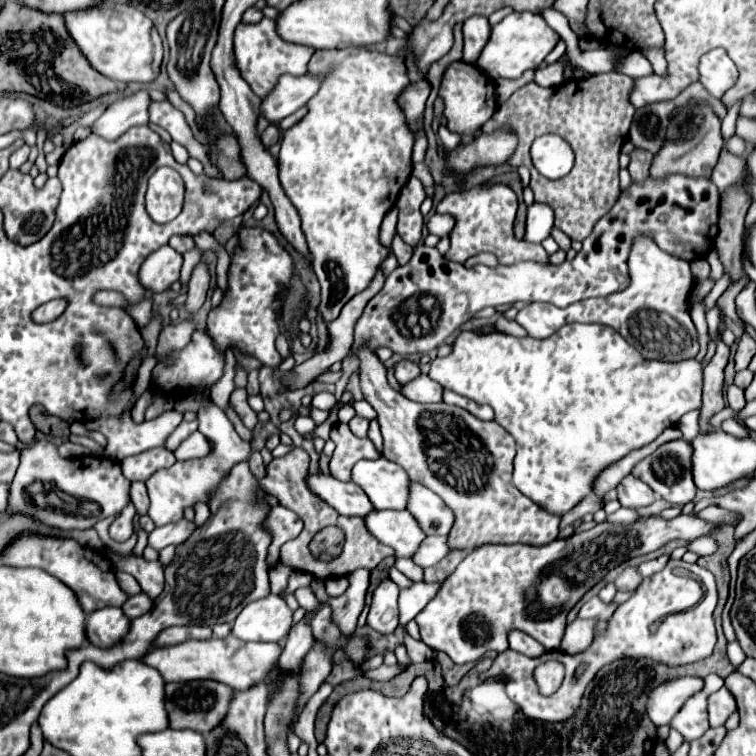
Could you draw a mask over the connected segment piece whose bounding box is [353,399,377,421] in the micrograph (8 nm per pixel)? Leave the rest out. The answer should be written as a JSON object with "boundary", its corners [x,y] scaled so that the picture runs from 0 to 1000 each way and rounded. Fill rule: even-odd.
{"boundary":[[[480,528],[480,530],[470,530],[467,533],[467,538],[470,538],[470,544],[472,544],[472,549],[478,549],[478,552],[483,552],[483,554],[496,554],[499,552],[499,546],[496,546],[496,541]]]}

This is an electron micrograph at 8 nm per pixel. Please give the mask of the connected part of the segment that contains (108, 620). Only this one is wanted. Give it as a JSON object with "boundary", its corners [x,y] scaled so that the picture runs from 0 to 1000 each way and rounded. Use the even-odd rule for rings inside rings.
{"boundary":[[[139,803],[115,816],[115,845],[134,858],[160,851],[171,832],[173,819],[168,819],[157,803]]]}

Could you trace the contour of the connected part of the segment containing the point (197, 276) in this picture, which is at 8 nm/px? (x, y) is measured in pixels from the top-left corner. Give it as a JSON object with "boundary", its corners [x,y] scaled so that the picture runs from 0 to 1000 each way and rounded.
{"boundary":[[[263,345],[253,361],[253,369],[250,369],[250,377],[247,377],[247,411],[250,414],[258,414],[269,398],[271,398],[271,390],[274,390],[274,382],[276,382],[276,372],[279,372],[279,364],[276,364],[276,353],[271,345]]]}

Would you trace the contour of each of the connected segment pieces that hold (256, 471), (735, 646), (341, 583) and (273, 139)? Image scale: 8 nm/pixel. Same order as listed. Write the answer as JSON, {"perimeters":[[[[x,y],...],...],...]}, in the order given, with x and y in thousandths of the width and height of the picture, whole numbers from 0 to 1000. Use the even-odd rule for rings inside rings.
{"perimeters":[[[[339,597],[331,602],[329,610],[329,619],[337,631],[341,634],[348,632],[348,628],[352,627],[352,615],[348,611],[348,606],[344,598]]],[[[967,848],[964,856],[962,856],[962,861],[964,861],[964,874],[967,874],[972,882],[985,872],[985,864],[983,864],[978,848]]],[[[438,763],[433,766],[433,787],[435,790],[448,790],[459,779],[459,763]]],[[[356,165],[356,168],[348,173],[348,179],[345,179],[345,189],[348,189],[351,194],[361,194],[366,187],[369,187],[369,168],[366,168],[366,165]]]]}

